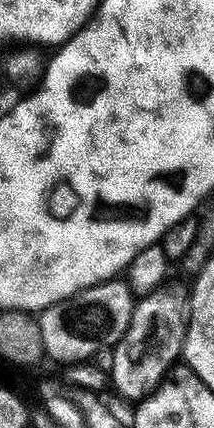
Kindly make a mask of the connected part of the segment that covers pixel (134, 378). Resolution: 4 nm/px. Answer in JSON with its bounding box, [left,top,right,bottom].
[109,289,189,401]

